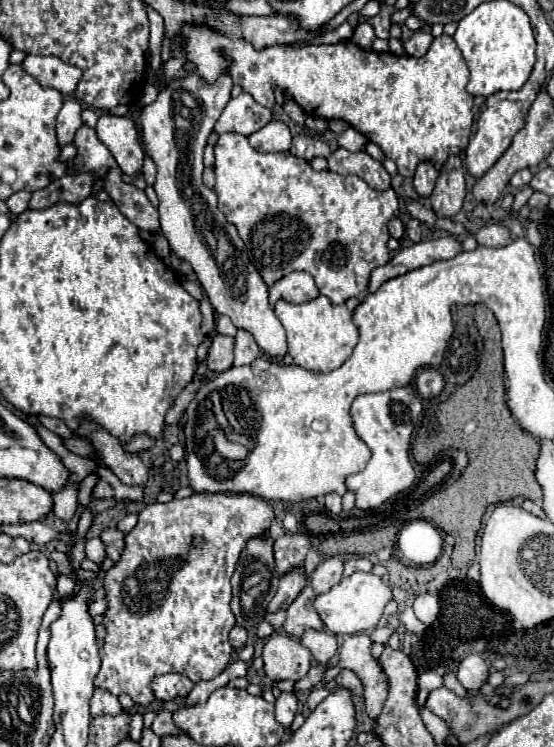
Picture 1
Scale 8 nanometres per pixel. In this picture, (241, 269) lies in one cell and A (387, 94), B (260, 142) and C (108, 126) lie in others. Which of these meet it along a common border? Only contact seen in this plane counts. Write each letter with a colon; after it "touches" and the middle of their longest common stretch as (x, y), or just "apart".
A: touches (216, 78)
B: apart
C: touches (142, 144)

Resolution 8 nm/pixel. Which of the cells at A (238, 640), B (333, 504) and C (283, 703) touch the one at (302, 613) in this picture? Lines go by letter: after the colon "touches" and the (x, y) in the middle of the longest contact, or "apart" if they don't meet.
A: apart
B: apart
C: apart

